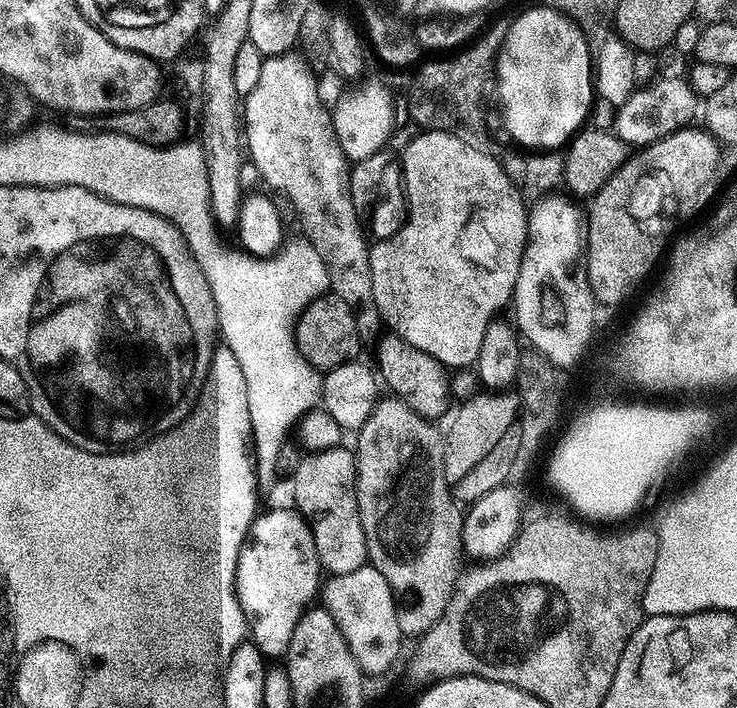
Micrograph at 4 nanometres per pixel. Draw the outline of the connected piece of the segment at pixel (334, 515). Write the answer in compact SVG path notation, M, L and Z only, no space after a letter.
M337 446L321 452L305 455L305 460L292 472L292 496L295 507L312 527L312 537L321 569L333 576L350 574L350 570L365 567L368 559L366 538L362 534L362 522L358 518L358 498L356 497L356 457L351 447Z

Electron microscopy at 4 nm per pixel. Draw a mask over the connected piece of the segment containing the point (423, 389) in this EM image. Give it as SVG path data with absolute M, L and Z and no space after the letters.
M395 334L381 335L375 345L378 376L386 385L393 397L402 400L406 406L410 406L419 416L433 422L439 421L439 416L444 411L447 413L448 400L450 401L449 381L450 372L444 365L439 364L430 354L410 346L405 340Z

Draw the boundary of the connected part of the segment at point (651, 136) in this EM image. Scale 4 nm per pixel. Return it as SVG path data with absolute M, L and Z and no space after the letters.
M662 76L639 87L624 104L617 107L614 131L631 147L648 147L662 137L687 127L695 114L697 117L699 108L700 98L685 77Z

